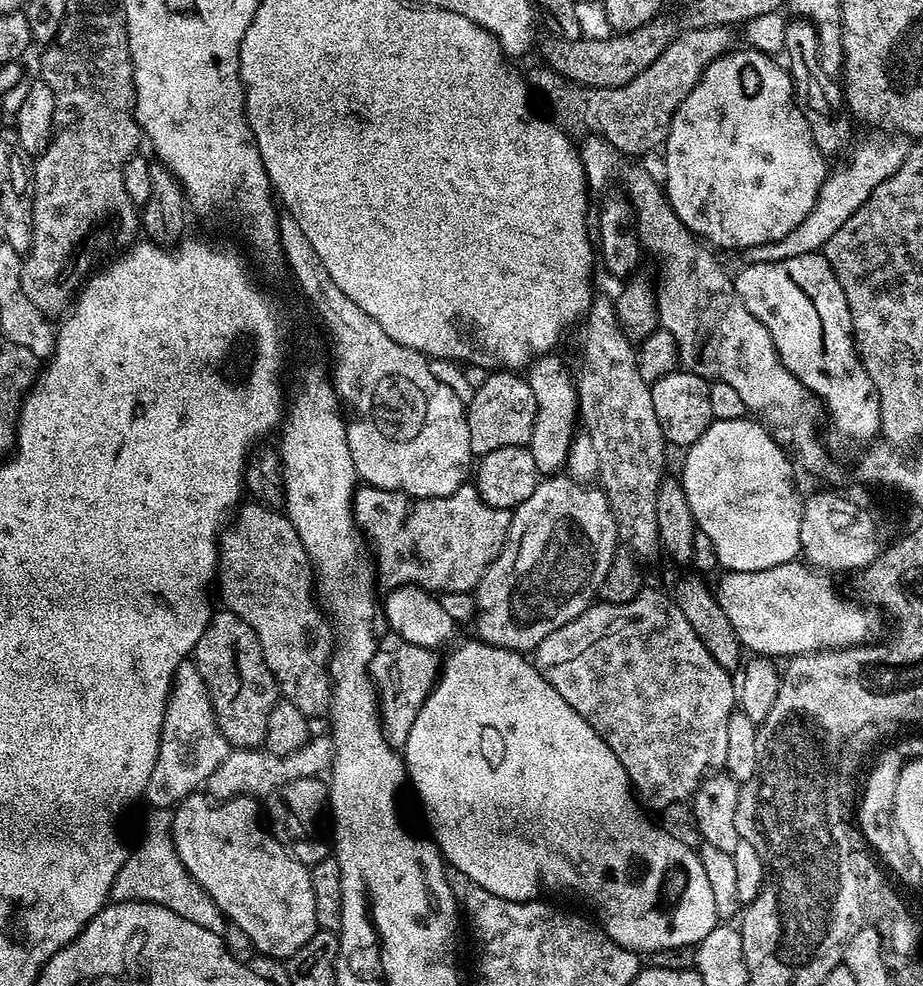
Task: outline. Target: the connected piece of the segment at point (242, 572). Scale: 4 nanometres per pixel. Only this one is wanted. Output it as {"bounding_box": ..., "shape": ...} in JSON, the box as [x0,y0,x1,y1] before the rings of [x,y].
{"bounding_box":[218,502,334,718],"shape":[[[244,502],[239,505],[235,516],[218,537],[218,584],[220,580],[220,596],[224,599],[223,607],[227,611],[234,613],[238,618],[242,618],[242,622],[246,622],[246,626],[250,626],[254,630],[254,634],[258,634],[258,642],[262,646],[262,654],[266,658],[266,666],[270,666],[270,674],[274,674],[276,686],[280,689],[281,697],[290,701],[294,706],[298,706],[298,710],[302,710],[302,714],[306,714],[310,718],[316,718],[316,716],[322,715],[323,712],[325,715],[329,711],[332,702],[332,678],[329,664],[334,651],[334,628],[330,623],[329,617],[322,611],[321,605],[317,601],[317,605],[312,601],[312,592],[314,596],[314,569],[312,561],[308,559],[306,550],[294,530],[294,526],[289,522],[287,515],[283,511],[267,508],[265,504],[257,502]]]}

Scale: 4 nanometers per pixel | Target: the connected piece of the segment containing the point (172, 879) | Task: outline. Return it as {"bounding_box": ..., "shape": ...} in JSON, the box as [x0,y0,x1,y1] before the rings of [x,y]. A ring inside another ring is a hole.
{"bounding_box":[111,808,229,933],"shape":[[[158,808],[149,813],[144,820],[144,829],[140,832],[140,841],[133,848],[131,845],[114,878],[111,899],[161,904],[174,910],[174,914],[182,914],[182,918],[187,918],[197,926],[224,933],[228,929],[229,921],[225,920],[210,894],[206,894],[204,887],[188,873],[186,866],[182,866],[178,858],[176,843],[172,841],[172,812],[166,808]]]}

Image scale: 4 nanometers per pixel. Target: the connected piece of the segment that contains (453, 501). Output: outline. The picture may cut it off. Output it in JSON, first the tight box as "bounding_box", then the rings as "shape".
{"bounding_box":[352,482,512,594],"shape":[[[468,482],[449,496],[419,498],[407,496],[405,492],[360,486],[352,498],[352,512],[356,515],[357,525],[366,530],[379,579],[383,583],[385,580],[389,589],[399,588],[402,584],[414,584],[432,594],[471,593],[504,549],[508,527],[512,521],[512,512],[509,509],[490,506]]]}

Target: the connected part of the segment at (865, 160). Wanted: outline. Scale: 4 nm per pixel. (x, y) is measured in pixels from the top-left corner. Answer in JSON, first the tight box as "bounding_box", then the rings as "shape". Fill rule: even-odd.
{"bounding_box":[742,140,906,264],"shape":[[[868,140],[865,144],[860,144],[852,152],[852,157],[848,160],[845,168],[829,171],[824,177],[824,185],[820,187],[820,193],[816,199],[816,206],[806,214],[806,218],[786,238],[775,240],[772,244],[759,244],[753,248],[743,249],[742,256],[748,264],[765,264],[766,262],[782,262],[786,258],[802,258],[802,254],[811,252],[819,253],[824,244],[830,238],[834,238],[834,230],[870,198],[870,194],[886,178],[890,178],[902,166],[906,155],[905,145],[900,145],[896,140]]]}

